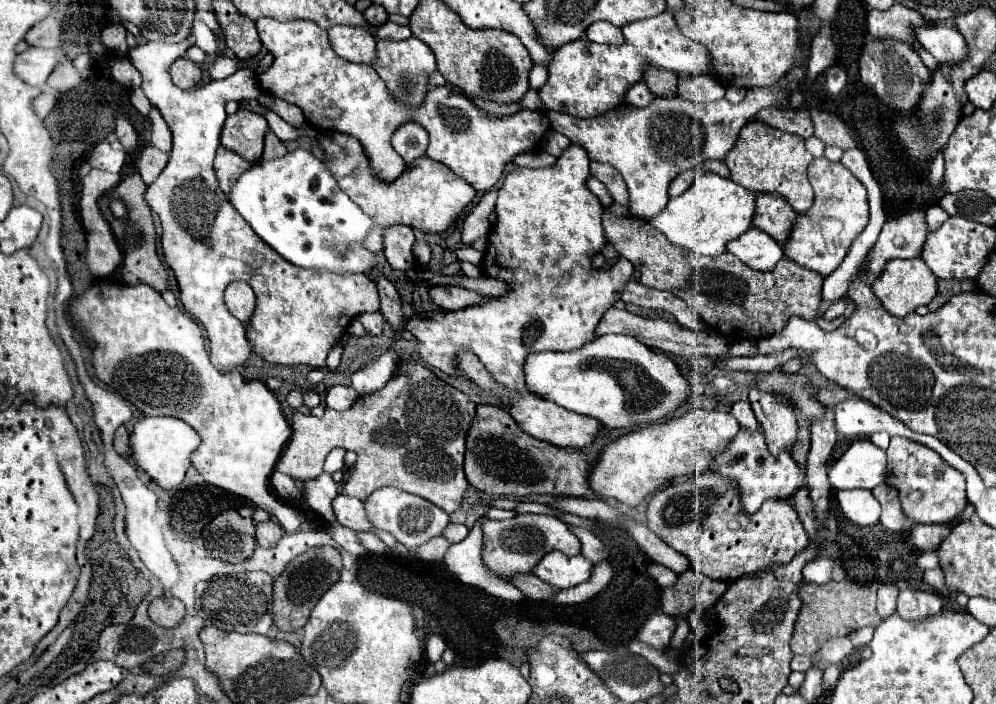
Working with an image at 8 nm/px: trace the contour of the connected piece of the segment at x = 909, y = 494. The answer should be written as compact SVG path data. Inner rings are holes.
M891 437L891 445L887 449L887 459L891 459L889 463L889 479L893 481L893 487L899 489L899 497L901 497L901 505L903 505L903 513L913 519L915 523L951 523L953 519L957 519L957 515L963 511L965 507L965 477L949 467L933 449L919 445L915 441L909 441L905 437Z

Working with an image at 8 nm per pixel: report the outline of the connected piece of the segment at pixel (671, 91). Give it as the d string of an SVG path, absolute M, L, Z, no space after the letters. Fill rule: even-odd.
M645 67L643 79L657 97L673 97L677 93L677 75L659 67Z

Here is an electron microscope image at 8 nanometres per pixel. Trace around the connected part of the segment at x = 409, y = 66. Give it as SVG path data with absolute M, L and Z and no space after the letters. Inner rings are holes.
M409 37L405 41L383 41L377 39L377 57L371 63L377 75L385 81L389 93L395 101L403 103L405 107L419 107L429 89L429 75L437 71L433 51L417 37Z

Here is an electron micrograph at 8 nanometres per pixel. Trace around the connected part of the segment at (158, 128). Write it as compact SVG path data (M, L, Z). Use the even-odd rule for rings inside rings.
M153 109L149 117L151 117L151 123L153 123L153 133L151 133L149 143L153 147L157 147L159 151L169 153L171 151L171 131L169 131L167 123L163 121L163 117L161 117L161 113L157 109Z

